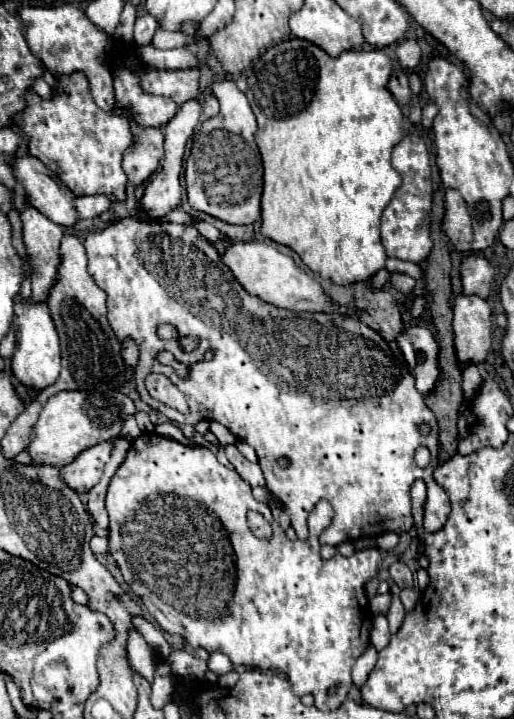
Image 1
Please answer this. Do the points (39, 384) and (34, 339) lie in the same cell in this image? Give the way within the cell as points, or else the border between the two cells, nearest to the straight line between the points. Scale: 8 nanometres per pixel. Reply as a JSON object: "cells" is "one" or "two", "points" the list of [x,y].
{"cells":"one","points":[[38,378],[35,357]]}

